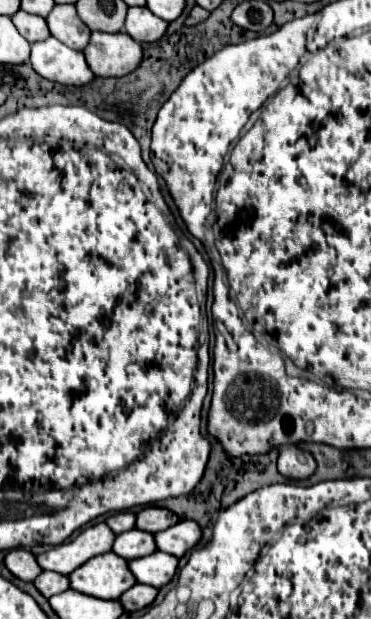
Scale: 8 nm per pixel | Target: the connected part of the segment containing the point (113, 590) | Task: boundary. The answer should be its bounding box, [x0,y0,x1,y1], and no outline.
[68,552,136,600]

